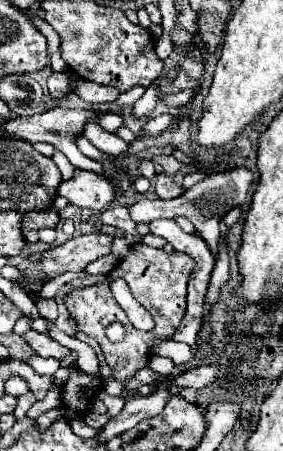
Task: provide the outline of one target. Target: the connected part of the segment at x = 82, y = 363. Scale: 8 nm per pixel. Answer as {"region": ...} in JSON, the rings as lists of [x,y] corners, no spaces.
{"region":[[[47,322],[47,326],[49,326],[49,332],[51,332],[51,338],[55,338],[59,344],[67,346],[69,350],[77,350],[77,354],[79,354],[79,360],[77,360],[79,370],[83,370],[85,374],[91,374],[91,376],[99,376],[99,360],[97,360],[97,354],[95,354],[95,350],[87,342],[81,342],[77,338],[67,336],[65,332],[57,330],[53,322]]]}

